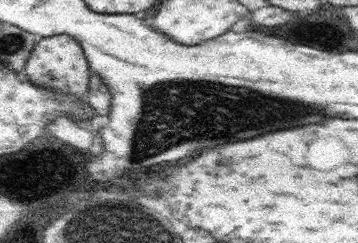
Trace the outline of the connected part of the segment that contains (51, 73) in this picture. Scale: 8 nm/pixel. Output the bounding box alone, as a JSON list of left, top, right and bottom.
[24,34,92,101]

